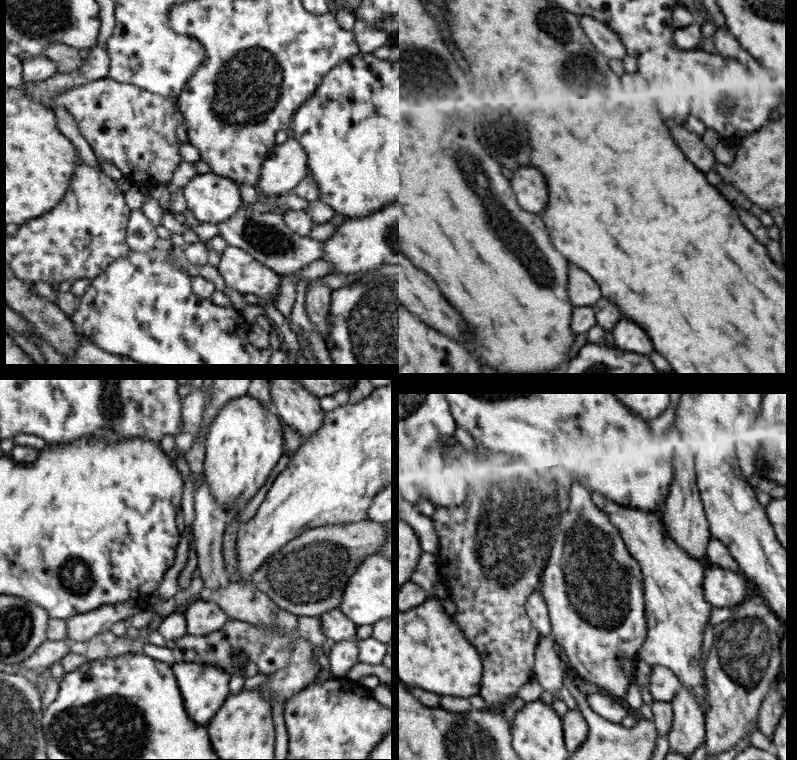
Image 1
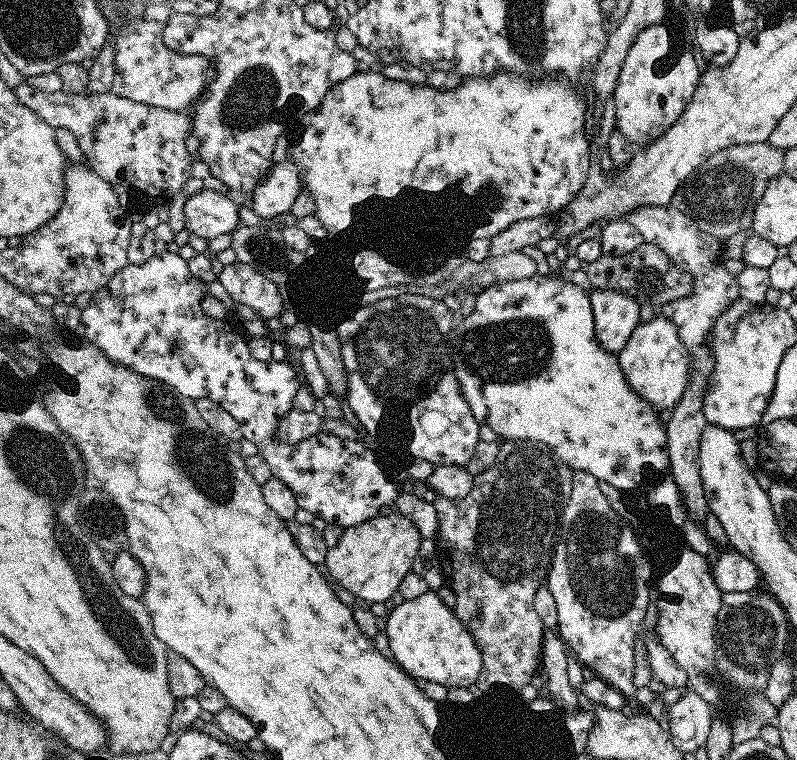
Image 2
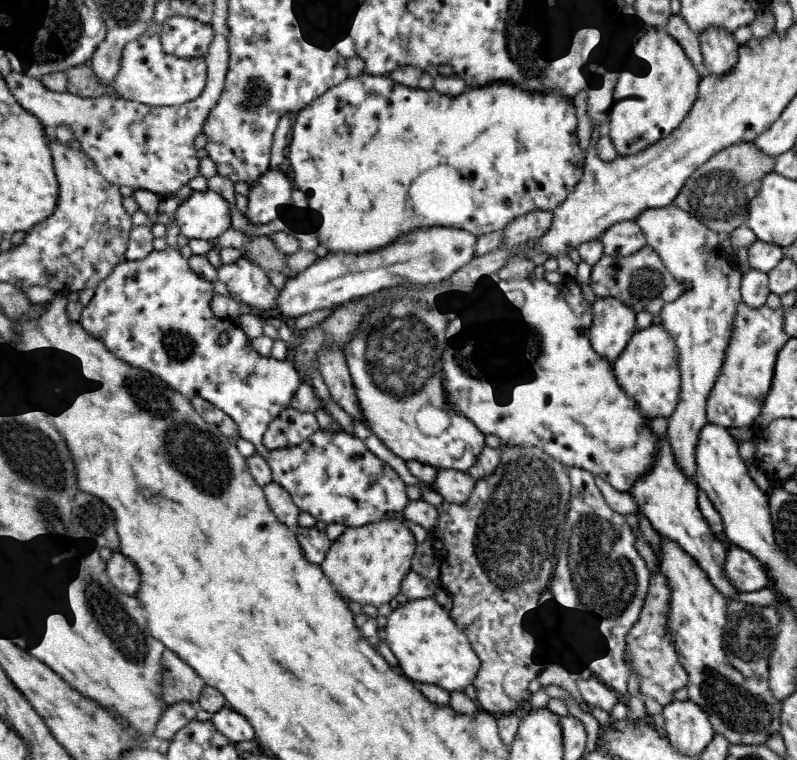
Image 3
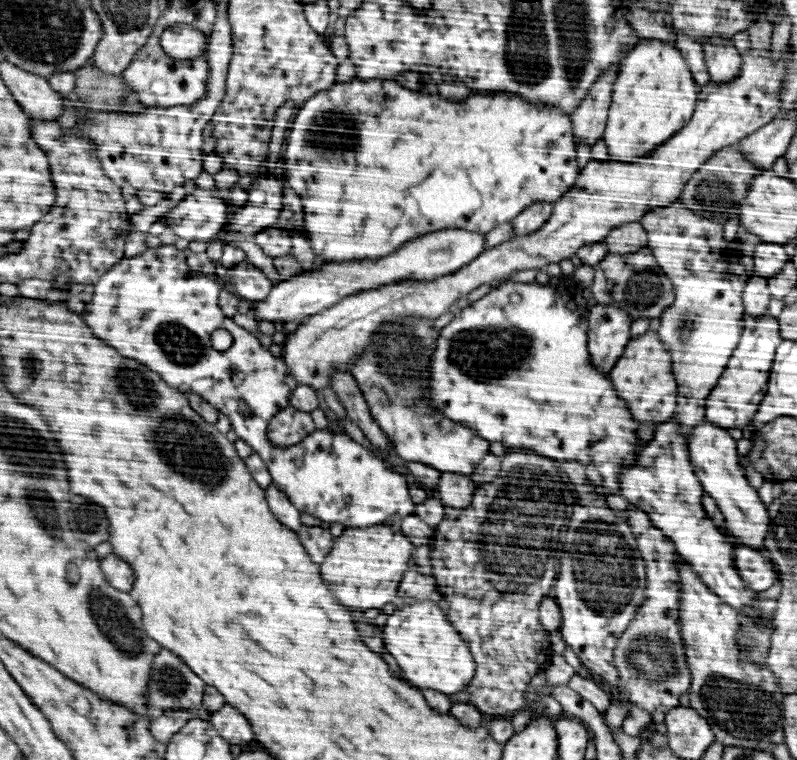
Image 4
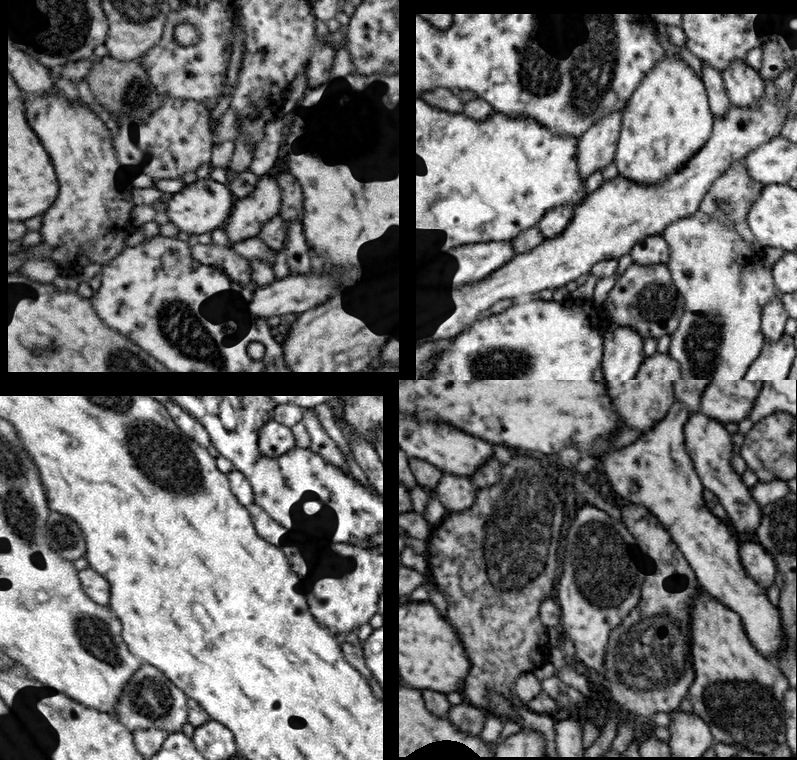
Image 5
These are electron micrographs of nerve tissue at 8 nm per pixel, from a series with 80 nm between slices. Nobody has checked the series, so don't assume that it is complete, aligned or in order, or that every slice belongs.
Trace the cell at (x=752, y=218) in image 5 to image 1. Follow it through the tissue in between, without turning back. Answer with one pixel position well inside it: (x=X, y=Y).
(x=378, y=590)

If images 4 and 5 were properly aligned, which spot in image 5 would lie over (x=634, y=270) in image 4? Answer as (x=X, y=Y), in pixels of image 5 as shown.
(x=651, y=283)

